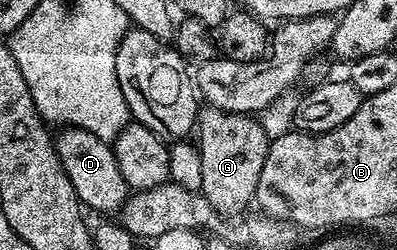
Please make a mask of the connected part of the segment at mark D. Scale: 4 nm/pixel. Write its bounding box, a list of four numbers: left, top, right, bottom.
[54,125,131,214]

